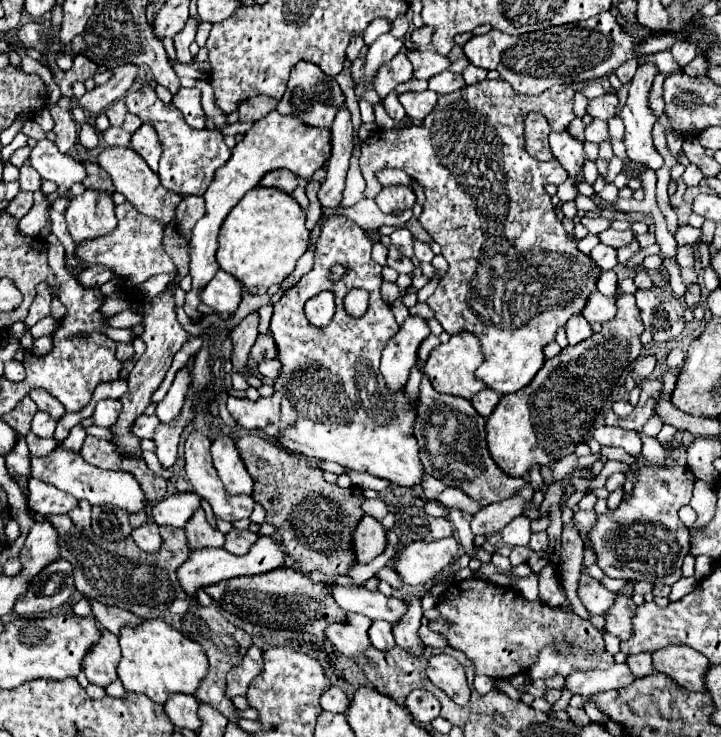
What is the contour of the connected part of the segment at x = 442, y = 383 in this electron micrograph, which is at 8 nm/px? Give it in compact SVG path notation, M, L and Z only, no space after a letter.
M460 332L460 334L454 334L450 338L450 342L440 344L438 348L434 348L430 352L430 356L424 364L424 374L428 376L428 380L432 382L432 386L438 392L470 400L474 394L478 394L480 390L486 388L486 384L482 380L476 380L476 374L474 374L482 362L484 362L484 352L482 352L476 336L472 336L468 332Z

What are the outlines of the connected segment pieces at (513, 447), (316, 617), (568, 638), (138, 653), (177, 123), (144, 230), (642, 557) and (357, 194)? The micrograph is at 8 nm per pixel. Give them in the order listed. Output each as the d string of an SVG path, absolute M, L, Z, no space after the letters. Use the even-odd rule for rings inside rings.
M620 296L616 300L616 306L618 306L616 318L606 322L600 334L592 334L588 340L576 346L566 346L558 356L544 362L544 368L536 374L536 378L532 380L532 384L528 384L528 388L522 388L512 396L500 398L498 406L494 408L494 412L486 422L486 436L492 458L500 468L504 468L506 474L526 476L532 466L554 464L566 458L568 454L574 454L576 446L580 442L586 442L586 438L590 436L594 420L600 414L600 408L604 408L616 382L620 380L624 370L628 370L630 364L640 356L642 350L640 334L644 326L640 320L640 312L634 304L634 296Z
M276 568L272 572L264 572L260 576L242 576L218 582L210 588L204 588L220 610L238 616L246 622L272 628L272 630L296 630L314 634L320 640L326 640L324 628L334 624L336 620L344 620L346 612L332 600L328 592L332 588L330 582L312 582L306 574L296 572L294 568Z
M480 578L452 582L440 596L436 608L440 610L440 620L430 624L430 628L440 632L452 648L464 652L474 662L476 674L484 674L494 680L506 680L520 672L528 672L540 650L558 642L578 646L586 652L606 650L600 630L574 612L548 608L542 602L530 602L512 588L500 588Z
M144 620L138 628L120 630L122 660L118 664L118 678L128 692L150 696L156 704L164 704L168 696L182 692L194 694L200 680L208 674L208 658L200 644L184 638L164 620Z
M142 86L136 92L126 94L124 98L128 112L138 114L142 120L150 120L156 126L160 144L162 144L162 158L160 158L160 182L170 192L182 194L182 196L204 196L208 184L214 178L216 168L228 162L230 148L226 146L222 132L218 130L196 130L186 124L186 120L180 116L180 110L174 106L166 106L162 100L158 100L154 88Z
M124 202L118 206L116 230L104 238L96 238L86 244L78 244L76 256L86 266L92 266L92 264L108 266L114 272L114 276L128 280L128 292L134 292L138 288L138 284L142 284L144 280L148 280L154 274L166 272L166 274L176 276L176 266L172 264L170 256L164 252L162 240L164 240L164 226L158 224L156 220L136 212L136 208L130 202Z
M662 466L658 470L652 468L640 468L636 470L636 482L630 496L624 496L618 510L608 510L606 514L598 516L598 524L590 532L590 542L598 556L598 566L606 572L610 578L624 578L630 582L648 580L652 584L668 584L672 586L682 578L682 562L688 554L690 544L690 530L684 526L684 522L678 518L678 508L688 504L692 498L692 486L694 476L686 466Z
M354 148L350 159L348 178L346 178L346 190L344 190L344 198L342 198L340 208L354 206L354 204L362 198L362 192L364 192L364 178L362 178L362 172L360 172L359 167L360 155L359 149Z

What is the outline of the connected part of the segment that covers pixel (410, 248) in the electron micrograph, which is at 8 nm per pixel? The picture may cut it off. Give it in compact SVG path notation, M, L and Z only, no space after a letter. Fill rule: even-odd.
M402 228L402 230L394 230L392 232L392 244L406 256L412 258L414 256L414 236L410 230Z

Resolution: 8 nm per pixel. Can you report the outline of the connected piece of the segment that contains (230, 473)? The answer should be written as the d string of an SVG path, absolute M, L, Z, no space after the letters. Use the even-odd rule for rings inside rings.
M220 436L212 442L212 460L214 468L224 482L228 494L252 494L252 476L244 468L240 460L240 452L236 448L236 438Z

